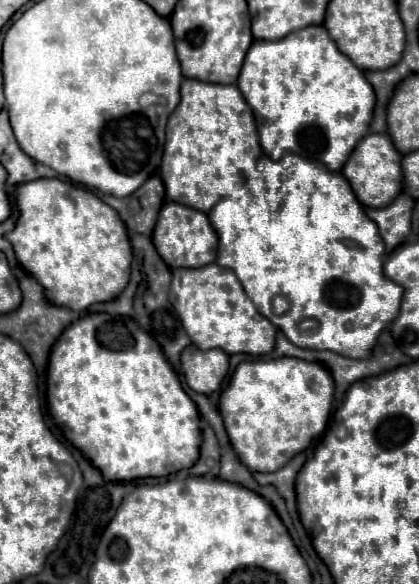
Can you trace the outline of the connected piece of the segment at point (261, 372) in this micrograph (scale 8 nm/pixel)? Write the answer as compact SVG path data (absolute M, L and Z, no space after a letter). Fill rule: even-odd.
M300 358L242 362L220 398L230 442L240 460L258 472L276 472L290 458L304 452L326 430L332 408L334 380L318 362Z

